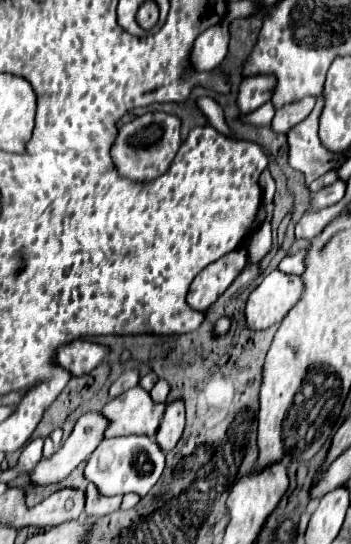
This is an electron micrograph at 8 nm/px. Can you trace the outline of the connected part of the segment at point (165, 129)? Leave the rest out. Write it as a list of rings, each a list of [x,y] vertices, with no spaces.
[[[147,112],[123,124],[111,146],[111,158],[121,178],[129,178],[133,182],[151,182],[165,174],[181,146],[179,130],[181,130],[179,118],[165,112]]]

